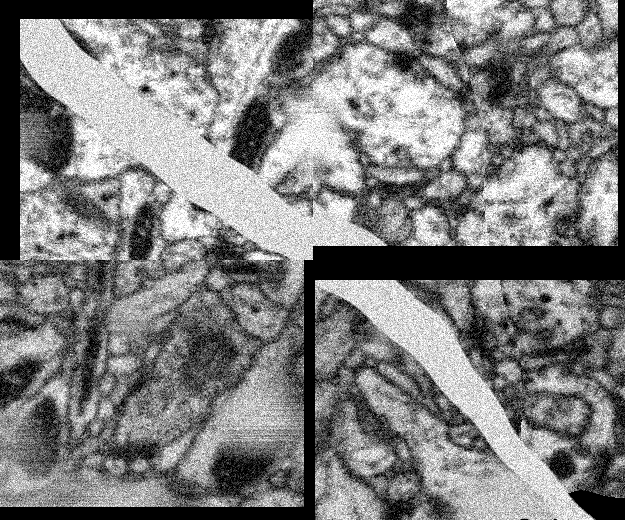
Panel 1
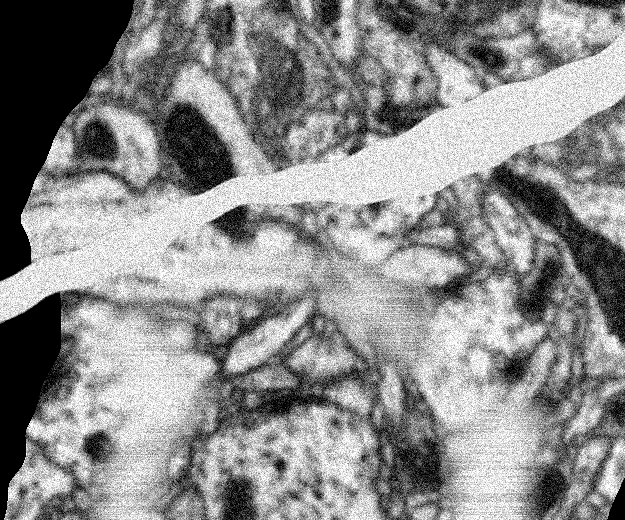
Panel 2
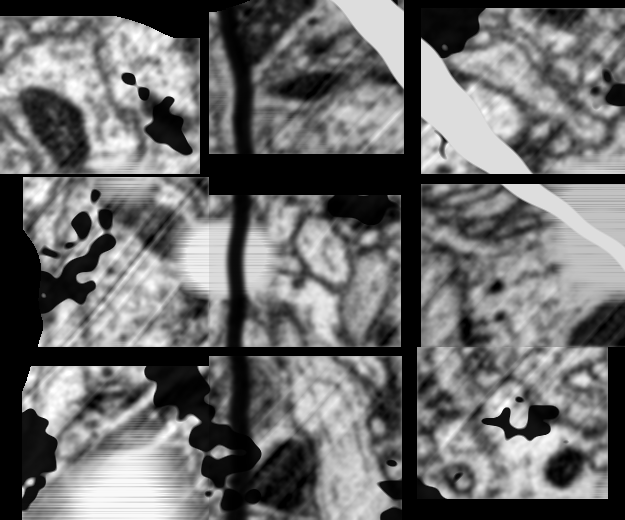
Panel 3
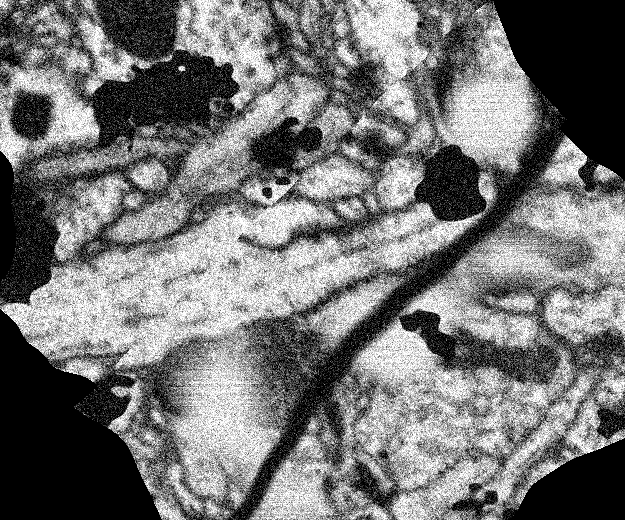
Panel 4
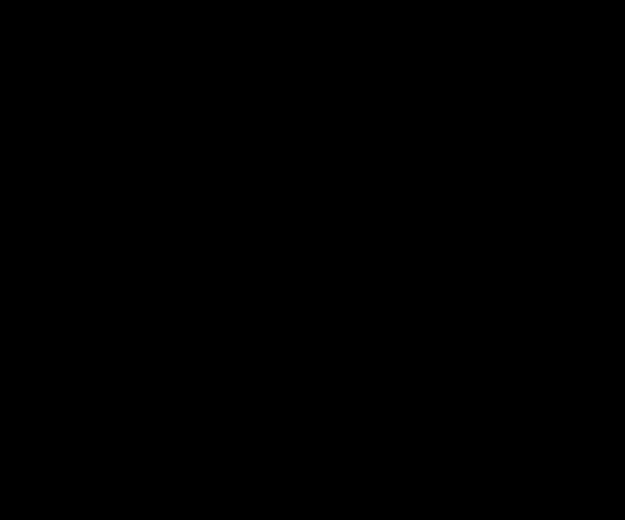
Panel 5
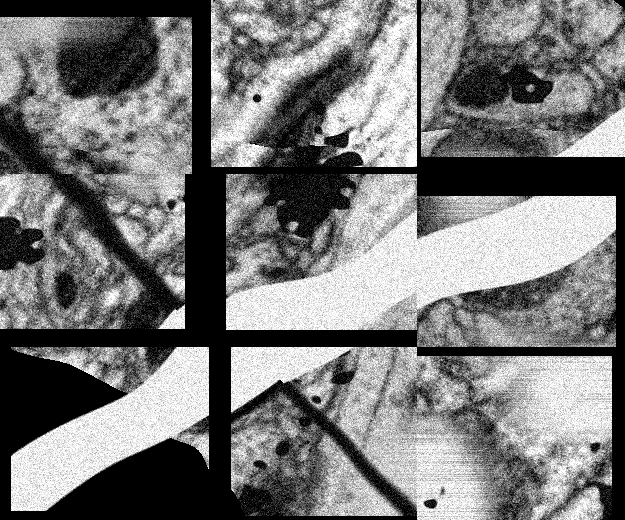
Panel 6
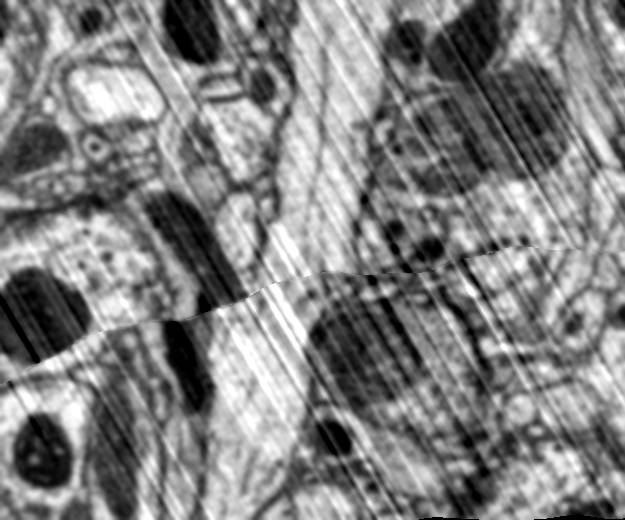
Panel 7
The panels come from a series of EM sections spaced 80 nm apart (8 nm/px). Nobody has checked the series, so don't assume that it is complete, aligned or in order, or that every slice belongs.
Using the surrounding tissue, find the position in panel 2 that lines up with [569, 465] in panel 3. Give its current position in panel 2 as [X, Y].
[105, 449]

